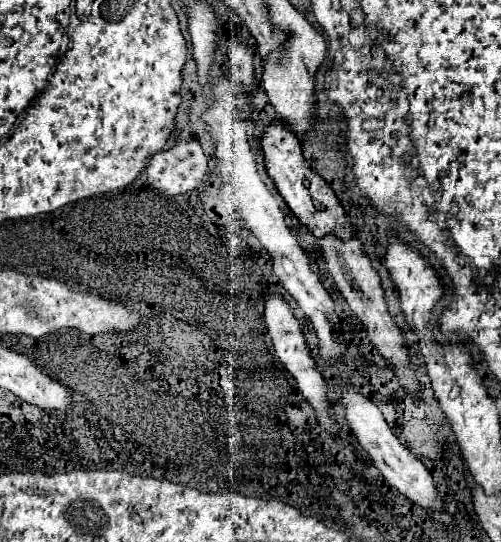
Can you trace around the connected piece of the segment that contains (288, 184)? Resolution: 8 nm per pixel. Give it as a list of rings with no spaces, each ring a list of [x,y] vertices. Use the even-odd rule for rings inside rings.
[[[276,122],[266,128],[266,134],[262,138],[262,150],[266,156],[266,170],[270,178],[274,180],[278,192],[290,206],[290,210],[296,214],[296,218],[316,236],[324,238],[328,234],[340,238],[340,240],[352,240],[356,236],[356,228],[350,224],[344,208],[340,206],[336,194],[332,188],[310,168],[310,164],[302,156],[300,140],[282,124]]]

